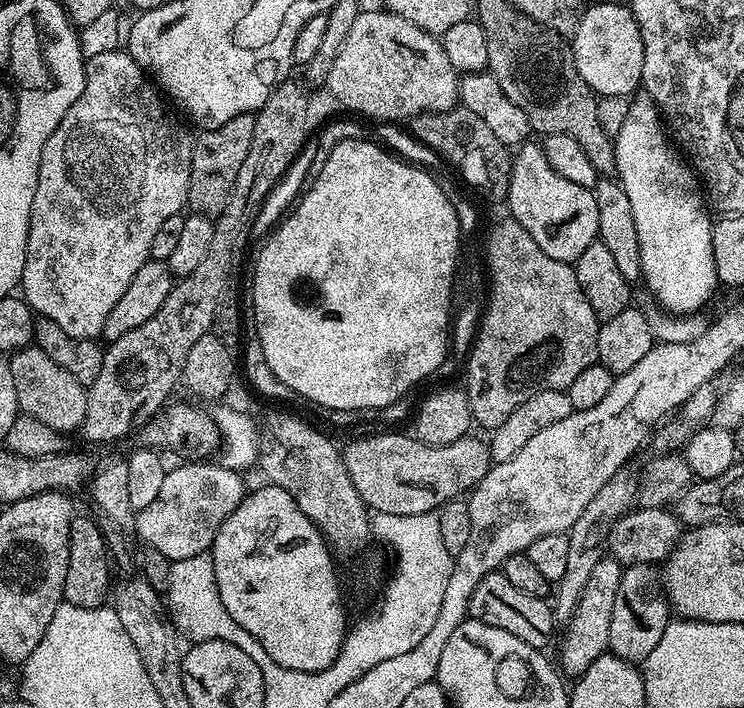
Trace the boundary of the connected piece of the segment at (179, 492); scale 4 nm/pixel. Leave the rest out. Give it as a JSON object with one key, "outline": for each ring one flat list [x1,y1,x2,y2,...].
{"outline":[[188,462,192,464,180,464,177,468,169,467,162,478,162,487,158,498,150,502,150,506,139,509,134,516,136,532,145,541,147,547,154,550,162,550,166,558,173,562,203,556,209,551,226,518,232,511,244,501,246,487,239,471,234,468,225,468,223,463,208,464,212,462]]}

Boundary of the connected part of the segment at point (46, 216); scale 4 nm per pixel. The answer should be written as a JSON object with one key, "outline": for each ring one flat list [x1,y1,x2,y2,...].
{"outline":[[127,51,120,52,96,52,87,57,84,65,84,89,78,98,78,102,74,102,74,106,70,106,70,110,66,110,66,118,62,118,62,122,58,122,58,130,54,130,54,134,50,134,46,146,42,150,42,162,38,166,38,190,34,190,34,206,30,210,30,226,28,227,28,245,26,246,26,262,22,270,22,278,20,279,20,288,22,289,23,299,27,300,36,316,45,316,50,318,50,322,58,322,58,326,62,326,62,330,66,330,66,334,70,334,70,338,82,338,83,340,96,340,104,331,106,318,110,314,110,310,114,310,114,306,118,303,118,298,122,298,122,294,126,294,126,286,130,286,130,282,134,282,134,274,138,274,138,270,142,270,142,266,152,255,152,247,154,246,154,234,158,234,158,226,162,226,162,222,166,222,166,218,181,215,185,211,188,204,188,187,190,186,190,166,192,165,192,146,194,143,193,133,188,133,174,117,168,113,166,105,160,101,161,93,158,91,157,85,146,75,143,68,138,66,138,62,134,62,134,58,128,55]]}

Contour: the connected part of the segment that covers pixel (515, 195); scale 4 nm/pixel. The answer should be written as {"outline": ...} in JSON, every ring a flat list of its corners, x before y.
{"outline":[[532,143,519,145,513,155,506,207,512,211,511,219,519,222,550,258,575,262,586,246,597,243,598,202,594,202,591,188,577,186,554,171,546,162,543,147]]}

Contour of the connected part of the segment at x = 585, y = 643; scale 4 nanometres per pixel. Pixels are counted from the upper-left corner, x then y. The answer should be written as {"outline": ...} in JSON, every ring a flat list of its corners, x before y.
{"outline":[[601,558,598,566,594,566,594,571,590,573,586,590,582,590,582,598,571,620,567,621,568,633,560,644,558,664,565,677,578,678,583,672,590,670,592,662,608,652,610,617,614,614,614,594,618,594,618,582,622,582,623,573,624,568,620,561,611,558]]}

